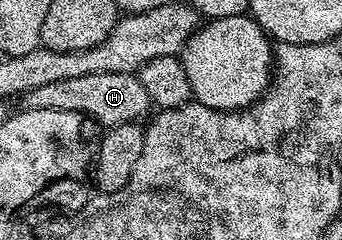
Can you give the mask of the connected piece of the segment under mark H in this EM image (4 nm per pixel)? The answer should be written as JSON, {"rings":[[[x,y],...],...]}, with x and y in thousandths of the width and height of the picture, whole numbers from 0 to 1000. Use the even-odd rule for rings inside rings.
{"rings":[[[389,304],[234,313],[225,329],[137,346],[129,363],[105,363],[105,379],[73,392],[70,421],[76,421],[70,429],[76,454],[222,463],[240,471],[266,508],[289,504],[298,529],[412,508],[412,488],[427,467],[436,475],[444,454],[433,383],[412,358],[404,317]]]}

